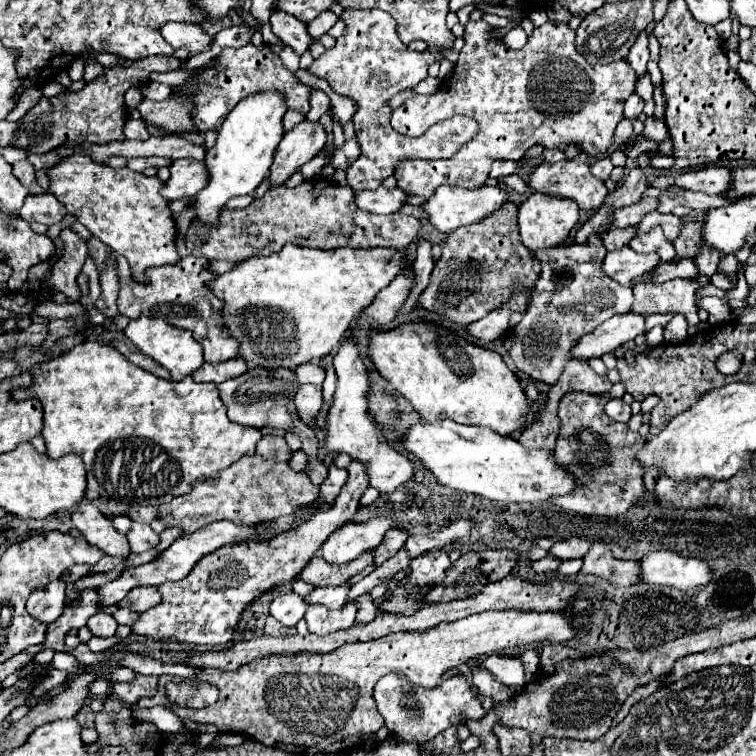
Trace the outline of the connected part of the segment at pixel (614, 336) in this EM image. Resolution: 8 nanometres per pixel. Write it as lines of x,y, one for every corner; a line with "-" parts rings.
632,311
610,317
608,321
604,321
600,327
596,327
592,333
584,335
572,349
572,359
578,361
588,361
594,355
602,357
604,353
614,353
620,345
624,345
626,341
636,339
636,325
640,323
640,333
644,331
644,317
636,315

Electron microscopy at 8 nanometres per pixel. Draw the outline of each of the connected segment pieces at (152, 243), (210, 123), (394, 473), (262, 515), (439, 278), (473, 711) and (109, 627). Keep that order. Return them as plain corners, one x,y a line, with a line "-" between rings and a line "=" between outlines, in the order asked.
84,153
64,159
46,173
50,179
50,193
66,207
68,213
76,215
94,237
118,255
126,257
132,277
138,283
146,283
146,269
180,261
176,251
176,223
170,203
160,195
164,183
158,177
146,177
144,173
134,173
128,167
112,169
94,163
=
252,43
240,47
240,49
222,49
222,57
218,61
216,67
206,69
202,73
198,73
198,77
180,87
174,89
174,95
182,95
184,91
194,91
196,95
192,97
194,109
192,109
192,119
194,125
204,133
204,131
218,131
222,121
226,119
226,115
230,113
230,109
244,97
258,93
258,91
286,91
286,103
290,109
300,111
300,113
308,113
310,111
310,89
306,85
302,85
296,75
292,71
286,69
286,65
280,61
278,55
274,55
270,51
268,45
264,47
254,47
=
346,337
338,349
338,355
334,357
334,367
338,375
338,385
336,385
336,395
334,395
334,407
328,413
328,437
324,447
332,453
348,453
352,459
358,459
366,463
368,475
370,475
370,487
374,487
380,493
392,493
398,485
406,483
414,475
412,463
396,453
386,437
382,441
380,431
372,423
372,419
366,413
366,389
368,389
368,369
364,361
360,359
360,349
356,347
354,337
=
264,435
256,447
254,457
242,457
228,469
220,471
217,479
196,483
188,495
176,497
158,507
158,519
166,527
180,527
182,533
194,533
198,527
228,519
234,525
270,523
282,515
290,515
300,505
316,501
318,489
310,483
306,473
296,473
290,467
292,449
284,437
=
506,203
484,221
476,225
460,227
446,237
446,241
442,243
442,255
432,269
430,285
424,289
424,293
418,297
418,303
416,303
420,309
434,313
438,319
438,325
452,325
452,327
470,325
486,317
492,309
506,305
516,285
520,285
522,289
532,289
536,285
538,275
540,275
540,263
534,259
534,255
528,249
524,249
520,241
516,213
518,213
518,207
514,203
=
390,673
376,683
374,699
378,703
380,715
386,721
388,731
392,735
398,735
402,741
428,743
432,741
432,737
436,737
440,731
452,725
458,725
466,719
480,719
486,715
478,695
472,691
464,675
450,677
442,681
436,689
424,689
424,687
412,687
404,677
=
98,611
96,615
92,615
86,623
86,627
90,629
92,635
96,637
112,637
116,633
116,627
118,623
112,619
112,615
104,613
104,611

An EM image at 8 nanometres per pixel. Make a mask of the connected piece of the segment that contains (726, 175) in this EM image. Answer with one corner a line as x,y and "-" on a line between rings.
704,167
688,171
676,177
676,187
686,191
700,191
706,195
720,195
730,185
730,169
726,167

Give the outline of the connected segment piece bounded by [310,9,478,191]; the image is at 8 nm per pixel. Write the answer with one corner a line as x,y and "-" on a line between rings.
346,9
340,19
344,21
346,29
344,35
336,39
336,45
326,51
320,59
316,59
310,67
310,73
322,77
330,83
332,91
338,95
346,95
358,103
358,111
354,115
354,129
356,139
360,143
360,157
346,169
346,181
354,191
364,189
378,189
386,177
392,175
396,163
402,159
446,159
466,145
478,129
478,125
464,115
455,115
451,119
439,122
430,127
422,137
410,139
396,133
390,127
392,109
386,101
426,79
428,65
436,61
436,57
426,49
422,53
408,51
406,45
396,35
396,21
388,13
380,9

